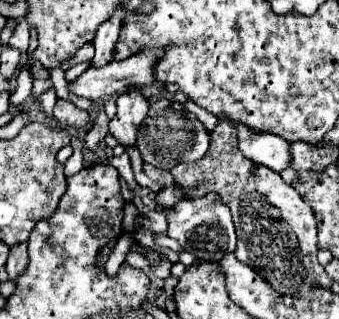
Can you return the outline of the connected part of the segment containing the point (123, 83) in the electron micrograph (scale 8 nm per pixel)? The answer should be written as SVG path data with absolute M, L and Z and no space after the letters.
M165 48L161 50L147 50L145 54L137 54L127 58L125 62L111 62L103 68L89 68L83 72L77 80L69 82L67 88L75 96L83 96L91 102L105 100L109 96L123 94L125 90L131 88L141 88L153 82L153 58L157 54L163 54Z

